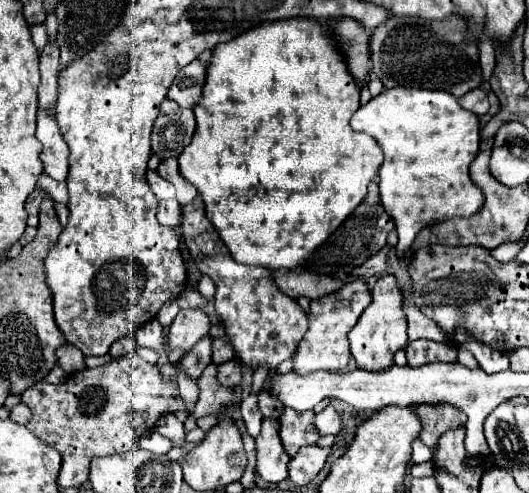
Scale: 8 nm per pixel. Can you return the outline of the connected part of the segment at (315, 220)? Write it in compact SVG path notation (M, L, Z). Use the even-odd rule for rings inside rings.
M313 18L271 20L269 24L259 24L257 28L251 28L249 32L245 32L245 36L237 36L237 40L217 44L217 50L213 50L213 56L207 64L207 78L201 100L193 108L197 128L191 144L179 156L179 170L199 190L199 196L205 202L207 218L213 220L213 226L217 228L221 240L225 242L225 246L231 250L231 256L239 264L263 266L269 268L271 272L301 270L303 268L301 264L305 264L311 252L317 246L321 246L327 240L327 236L331 236L341 226L341 222L353 212L353 208L357 208L357 204L361 204L361 200L367 194L367 184L375 178L379 166L383 164L383 152L381 146L373 140L373 136L355 132L349 126L351 114L359 108L359 92L361 88L357 88L353 76L349 76L347 60L339 50L337 40L331 36L325 24Z

